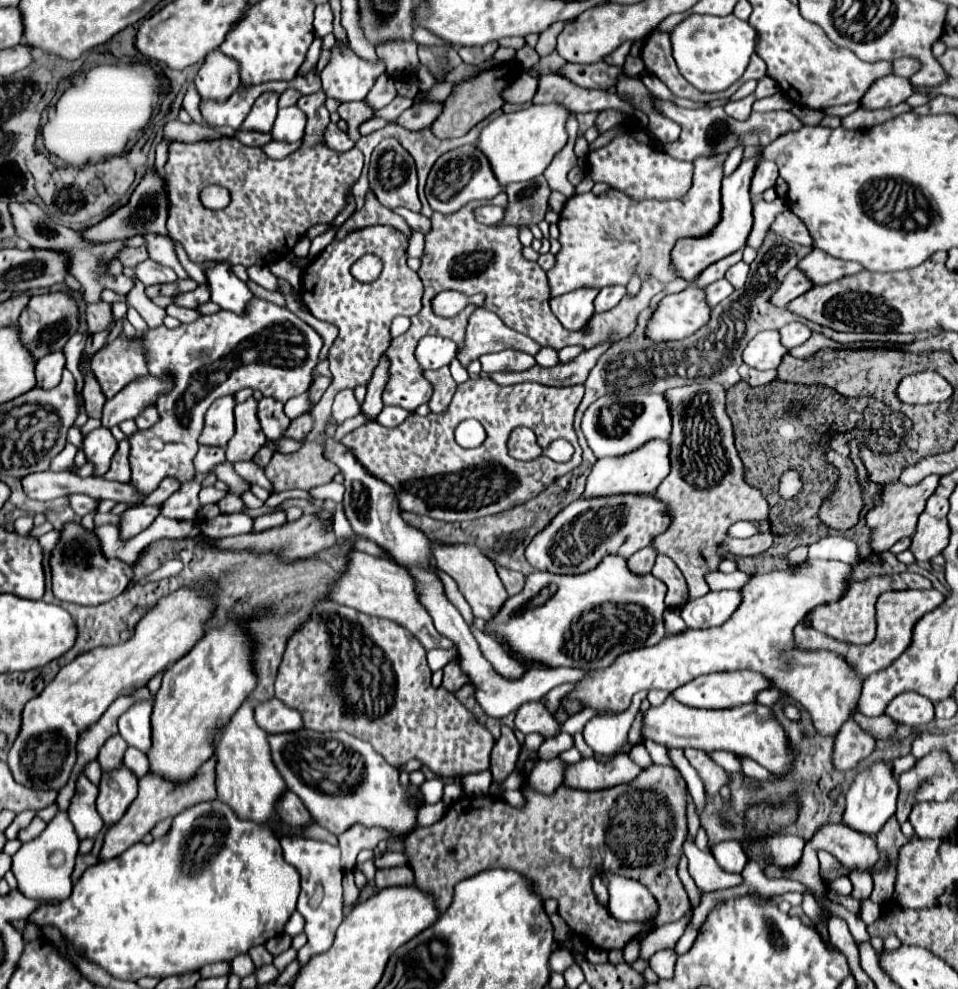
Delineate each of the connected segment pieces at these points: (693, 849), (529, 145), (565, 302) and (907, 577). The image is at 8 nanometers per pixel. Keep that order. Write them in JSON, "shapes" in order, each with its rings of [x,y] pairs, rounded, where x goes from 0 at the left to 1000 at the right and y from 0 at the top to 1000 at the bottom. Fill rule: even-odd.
{"shapes":[[[[717,844],[715,848],[713,865],[719,869],[719,883],[732,903],[761,899],[776,893],[773,885],[755,881],[740,860],[728,858],[728,854],[721,850],[721,844]]],[[[552,106],[544,112],[525,114],[515,120],[502,132],[498,147],[513,163],[519,183],[527,189],[531,185],[554,183],[556,179],[565,177],[594,141],[590,124],[596,114],[598,112],[590,106]]],[[[611,290],[581,298],[575,302],[575,312],[588,331],[604,335],[619,319],[619,302],[623,300],[623,296],[625,292]]],[[[941,579],[941,581],[920,581],[920,583],[907,583],[903,587],[892,587],[886,592],[882,604],[878,604],[870,612],[859,612],[851,614],[847,618],[847,632],[876,648],[886,648],[886,650],[909,650],[913,644],[913,608],[920,600],[924,598],[943,598],[943,596],[972,596],[970,585],[957,579]]]]}

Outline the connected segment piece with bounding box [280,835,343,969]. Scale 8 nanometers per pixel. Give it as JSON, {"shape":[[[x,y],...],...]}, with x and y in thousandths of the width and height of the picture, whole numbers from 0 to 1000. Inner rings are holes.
{"shape":[[[314,844],[295,845],[292,847],[292,853],[297,871],[306,875],[314,887],[314,905],[310,921],[318,929],[318,943],[323,947],[320,956],[312,960],[310,968],[316,980],[327,966],[333,966],[348,956],[350,941],[358,931],[358,901],[356,901],[358,879],[354,873],[354,856],[329,848],[318,848]]]}

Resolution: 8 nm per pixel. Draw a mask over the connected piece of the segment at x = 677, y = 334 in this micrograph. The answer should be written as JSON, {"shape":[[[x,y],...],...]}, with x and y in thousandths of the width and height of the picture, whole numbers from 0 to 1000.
{"shape":[[[728,290],[696,298],[682,316],[675,339],[682,345],[715,343],[740,325],[740,314],[742,312],[736,304],[736,296]]]}

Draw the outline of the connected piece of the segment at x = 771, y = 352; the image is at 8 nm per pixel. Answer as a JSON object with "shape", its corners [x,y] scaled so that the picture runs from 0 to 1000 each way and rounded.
{"shape":[[[794,335],[776,355],[776,365],[786,373],[811,373],[819,359],[813,335]]]}

